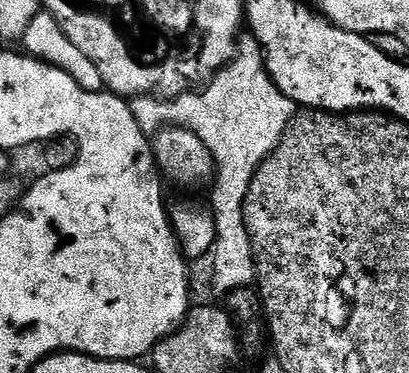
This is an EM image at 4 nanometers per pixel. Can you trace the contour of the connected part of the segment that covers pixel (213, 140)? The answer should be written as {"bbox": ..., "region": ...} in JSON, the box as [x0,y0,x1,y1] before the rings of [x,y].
{"bbox":[130,35,296,295],"region":[[[253,35],[243,36],[233,59],[209,85],[169,99],[158,95],[136,97],[130,101],[130,110],[136,115],[142,133],[153,135],[167,127],[187,129],[208,147],[216,174],[212,204],[216,223],[216,241],[212,250],[214,289],[219,295],[225,295],[233,289],[253,286],[256,281],[254,252],[244,223],[244,199],[260,163],[264,163],[267,155],[280,143],[296,112],[294,101],[281,93],[268,75],[258,40]]]}

